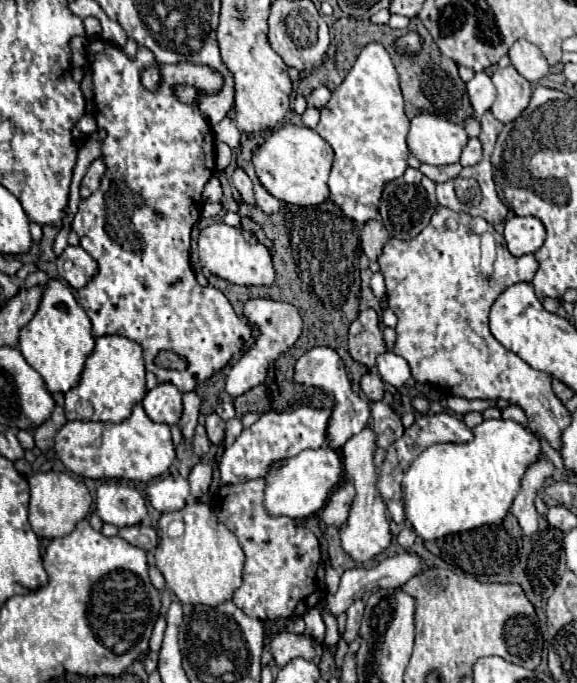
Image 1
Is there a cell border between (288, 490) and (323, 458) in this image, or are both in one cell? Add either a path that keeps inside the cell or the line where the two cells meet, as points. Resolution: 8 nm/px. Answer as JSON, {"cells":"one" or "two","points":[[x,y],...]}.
{"cells":"one","points":[[315,463]]}

